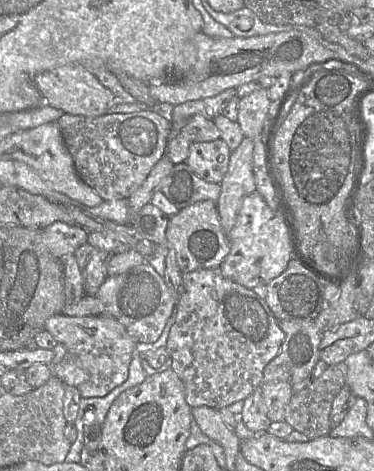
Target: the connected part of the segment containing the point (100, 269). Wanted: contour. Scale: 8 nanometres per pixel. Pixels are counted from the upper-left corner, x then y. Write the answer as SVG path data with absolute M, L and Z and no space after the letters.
M89 243L75 251L75 258L83 278L85 295L95 296L107 277L107 265L112 256L113 254Z

